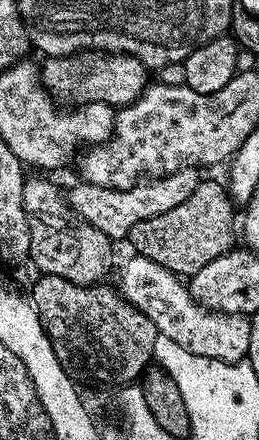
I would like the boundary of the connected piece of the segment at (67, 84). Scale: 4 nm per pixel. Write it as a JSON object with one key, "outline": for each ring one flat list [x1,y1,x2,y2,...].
{"outline":[[79,50,77,54,46,58,43,63,40,66,42,85,50,97,55,100,63,98,66,104,103,102,113,108,121,108,138,99,148,85,148,68,131,54]]}

